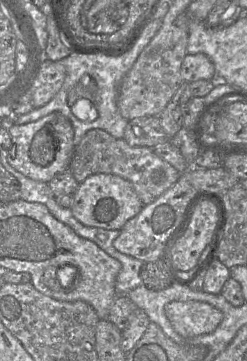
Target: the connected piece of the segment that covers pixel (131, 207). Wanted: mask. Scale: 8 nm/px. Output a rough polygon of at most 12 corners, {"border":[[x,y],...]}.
{"border":[[88,176],[70,209],[83,225],[120,230],[143,204],[128,180]]}

